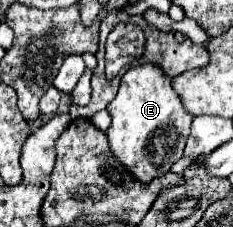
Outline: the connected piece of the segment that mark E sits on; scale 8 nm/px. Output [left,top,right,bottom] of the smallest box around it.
[106,63,194,183]

